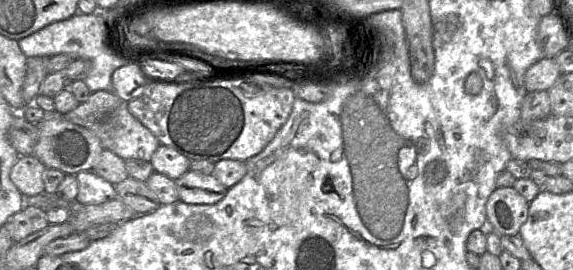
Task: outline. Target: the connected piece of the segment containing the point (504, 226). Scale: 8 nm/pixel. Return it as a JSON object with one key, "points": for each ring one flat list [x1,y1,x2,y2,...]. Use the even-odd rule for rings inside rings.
{"points":[[496,188,486,203,487,222,500,236,518,235,528,209,529,202,515,188]]}

